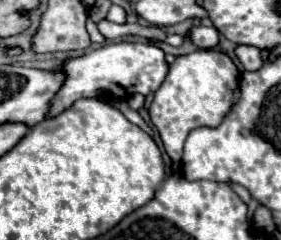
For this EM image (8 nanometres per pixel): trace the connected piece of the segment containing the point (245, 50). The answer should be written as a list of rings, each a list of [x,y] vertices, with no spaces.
[[[239,45],[239,47],[235,49],[235,53],[237,53],[239,61],[243,63],[245,71],[251,71],[251,73],[253,73],[253,71],[261,69],[263,59],[261,59],[261,51],[259,51],[257,47],[251,47],[251,45]]]

